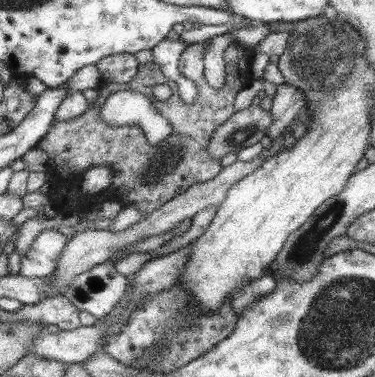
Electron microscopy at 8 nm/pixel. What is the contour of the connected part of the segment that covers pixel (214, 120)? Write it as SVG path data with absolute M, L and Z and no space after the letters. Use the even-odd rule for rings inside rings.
M273 31L255 46L246 46L233 41L224 50L223 58L226 64L226 86L221 90L215 90L205 81L204 58L210 47L209 41L193 43L183 51L178 64L181 75L195 83L198 88L198 97L190 105L186 105L179 97L177 84L169 81L161 73L160 66L155 62L146 62L138 65L137 75L129 83L105 83L103 90L98 89L98 97L95 103L81 116L68 120L68 122L55 122L49 132L36 144L50 158L49 164L53 169L56 166L69 168L71 174L81 174L92 166L108 166L113 178L111 186L99 194L87 195L79 192L77 186L65 186L58 178L53 193L57 190L65 192L67 196L75 194L77 200L53 199L56 210L83 210L91 203L101 204L105 200L117 200L123 206L133 205L139 209L142 219L148 217L151 211L157 210L166 202L177 196L177 190L185 192L189 186L198 182L207 182L215 178L224 168L219 160L213 160L207 152L209 139L213 131L229 120L235 113L235 97L241 94L241 90L249 88L254 82L253 66L250 61L255 52L263 52L269 56L277 54L281 56L288 48L289 32ZM157 84L167 84L171 87L172 95L167 100L157 100L152 93L152 88ZM134 90L142 92L152 105L164 116L173 127L173 134L166 138L159 146L151 146L146 139L144 130L135 124L111 126L100 120L100 110L105 101L115 91Z

